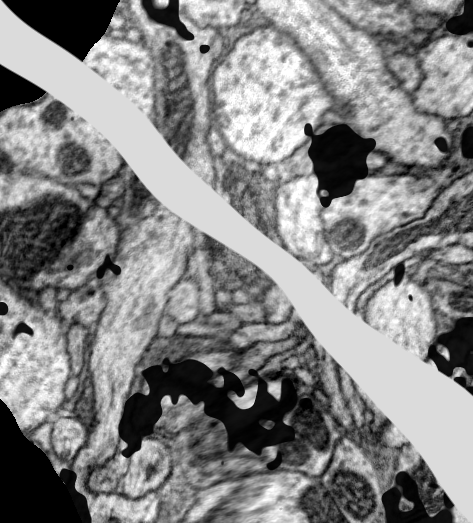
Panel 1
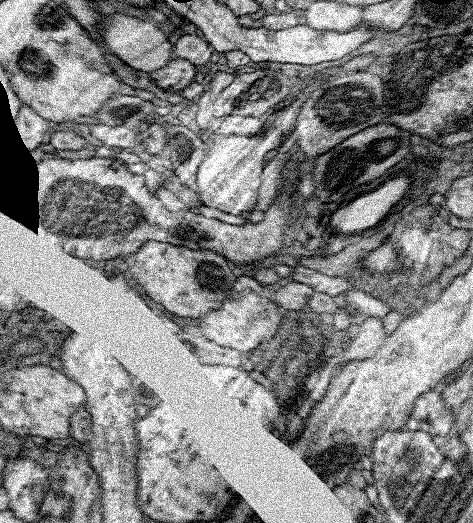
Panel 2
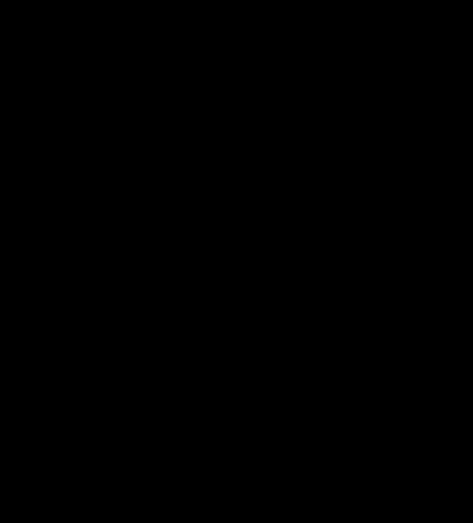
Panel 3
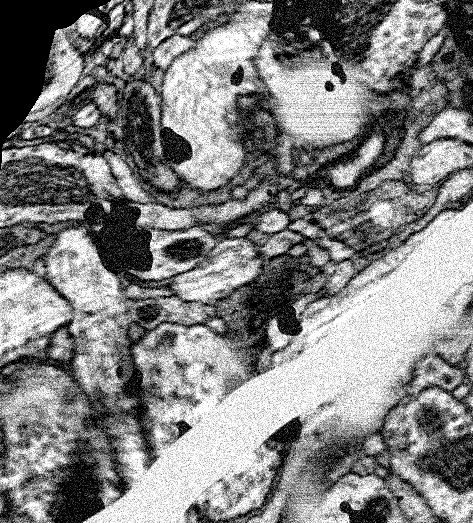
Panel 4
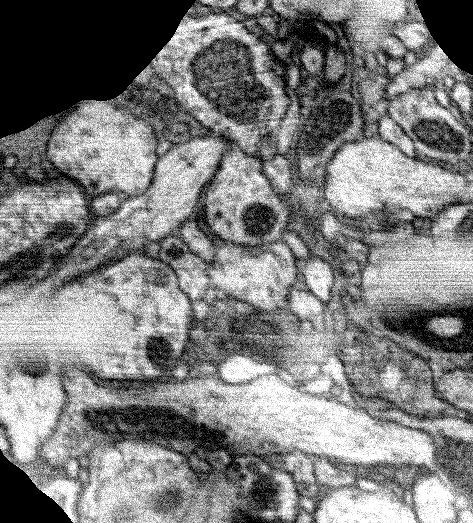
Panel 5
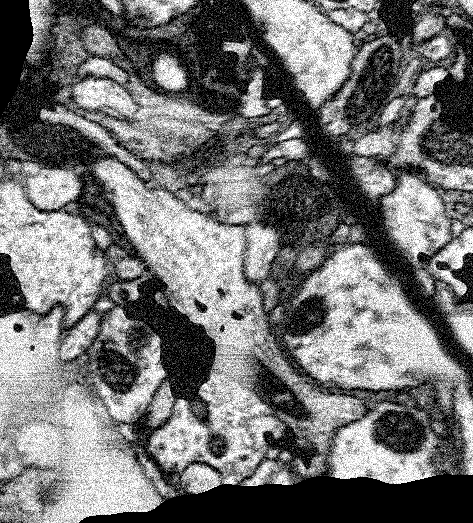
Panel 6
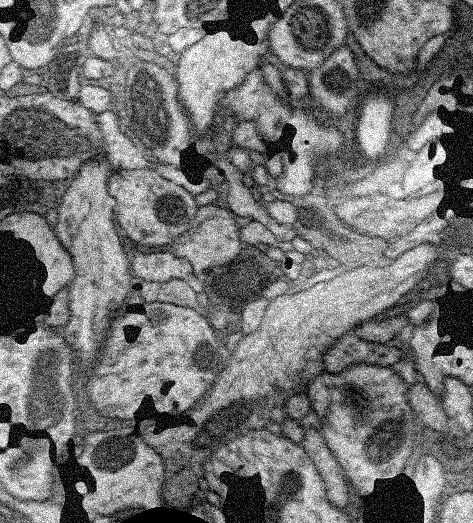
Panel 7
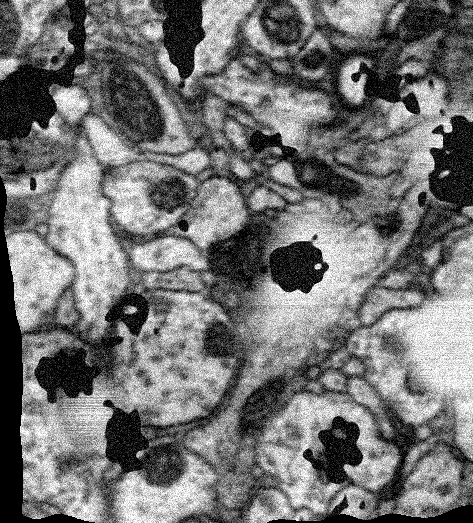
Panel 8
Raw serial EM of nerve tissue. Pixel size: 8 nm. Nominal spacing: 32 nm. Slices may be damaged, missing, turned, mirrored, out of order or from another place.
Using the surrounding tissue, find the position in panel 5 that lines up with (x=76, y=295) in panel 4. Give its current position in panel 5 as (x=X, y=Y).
(x=157, y=189)

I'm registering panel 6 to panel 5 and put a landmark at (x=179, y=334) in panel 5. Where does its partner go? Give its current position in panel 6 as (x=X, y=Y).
(x=316, y=280)

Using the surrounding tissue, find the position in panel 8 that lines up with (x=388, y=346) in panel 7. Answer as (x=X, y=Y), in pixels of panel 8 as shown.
(x=413, y=291)

